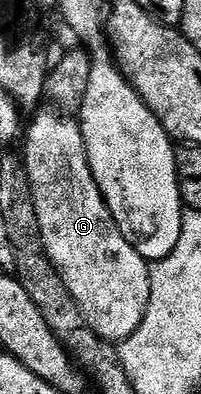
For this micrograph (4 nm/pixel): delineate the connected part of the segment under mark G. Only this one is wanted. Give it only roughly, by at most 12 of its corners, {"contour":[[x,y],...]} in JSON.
{"contour":[[80,125],[24,131],[43,244],[101,339],[134,334],[150,263],[119,232]]}

